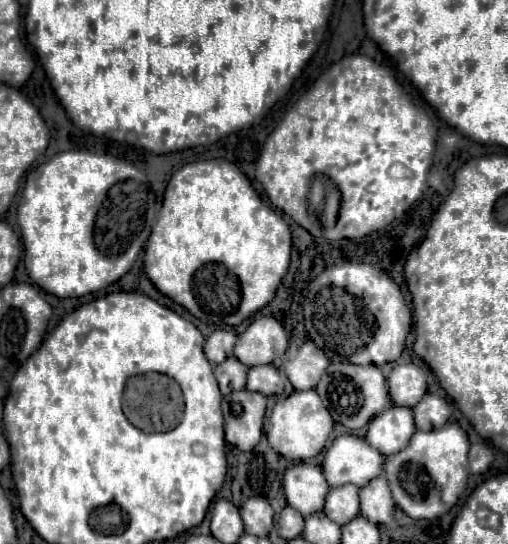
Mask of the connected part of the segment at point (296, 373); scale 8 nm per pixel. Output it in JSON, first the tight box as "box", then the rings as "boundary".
{"box":[285,342,329,390],"boundary":[[[305,342],[297,356],[285,364],[285,374],[295,390],[311,390],[319,382],[319,376],[323,376],[327,364],[329,360],[323,356],[323,350]]]}

